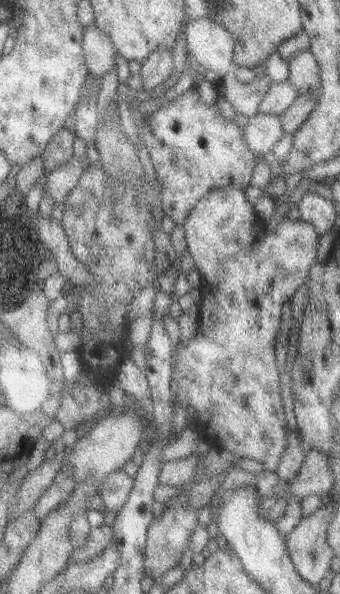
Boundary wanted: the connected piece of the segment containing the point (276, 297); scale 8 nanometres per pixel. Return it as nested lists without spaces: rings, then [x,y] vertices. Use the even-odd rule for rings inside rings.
[[[227,186],[208,191],[184,217],[182,221],[182,230],[184,230],[184,240],[186,241],[186,252],[190,255],[193,263],[193,269],[197,270],[201,276],[201,282],[198,288],[201,290],[200,301],[198,308],[198,328],[196,334],[184,342],[175,345],[175,363],[171,369],[170,376],[170,391],[171,401],[178,401],[181,408],[186,409],[186,406],[194,410],[194,421],[196,429],[200,431],[204,440],[209,442],[209,447],[226,449],[232,453],[234,458],[242,459],[247,462],[256,461],[262,463],[265,468],[264,472],[274,472],[278,465],[280,454],[284,451],[289,436],[286,429],[286,420],[284,419],[283,405],[281,404],[280,380],[278,370],[276,369],[276,360],[274,359],[274,345],[276,336],[278,335],[281,308],[284,301],[291,300],[292,294],[296,288],[308,279],[308,270],[312,264],[316,264],[316,244],[320,235],[316,233],[310,224],[301,222],[297,217],[280,217],[273,216],[267,222],[254,212],[253,204],[248,204],[242,190],[238,187]]]

